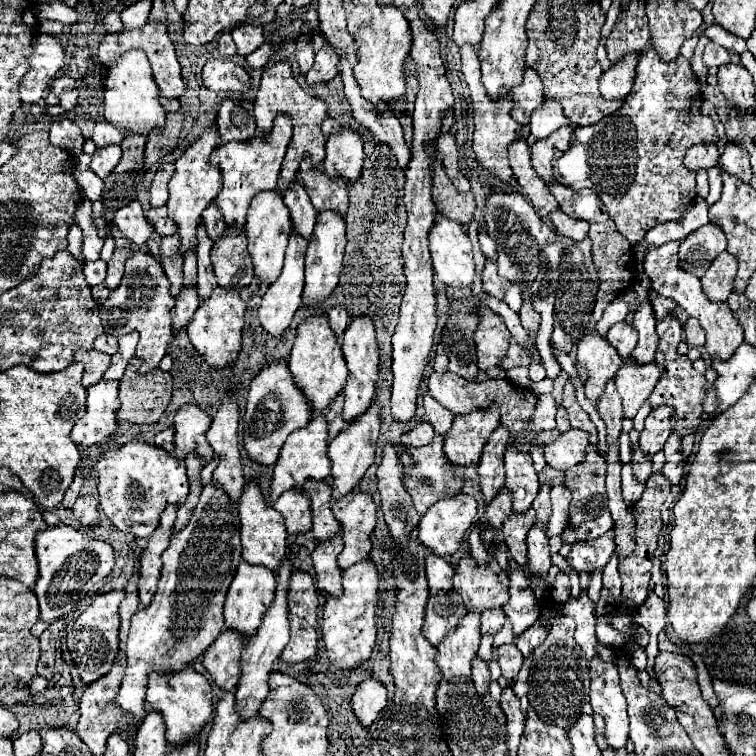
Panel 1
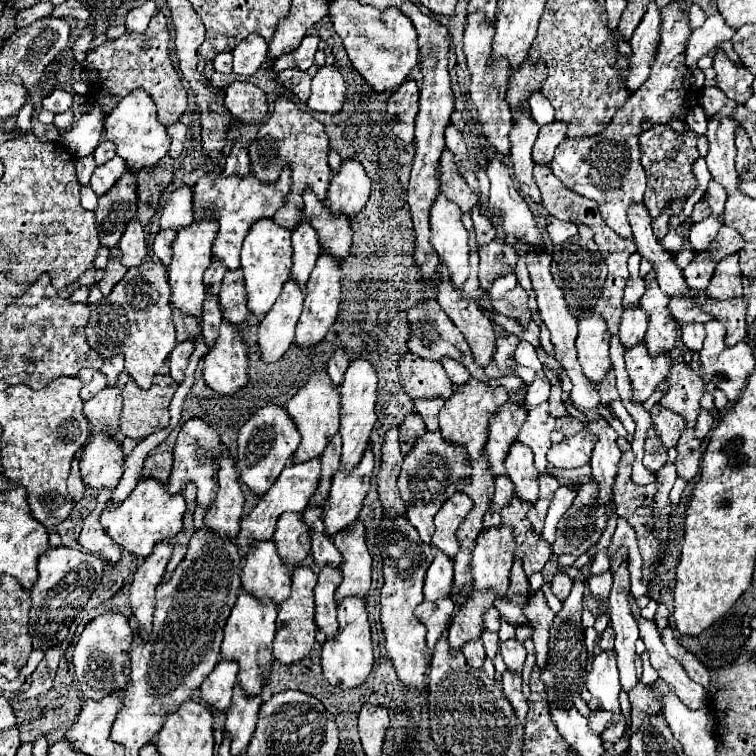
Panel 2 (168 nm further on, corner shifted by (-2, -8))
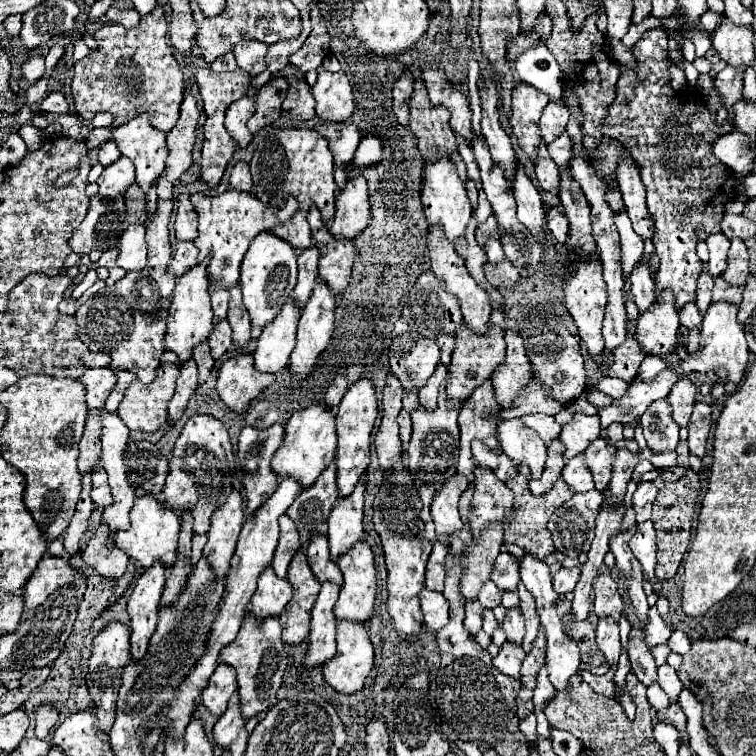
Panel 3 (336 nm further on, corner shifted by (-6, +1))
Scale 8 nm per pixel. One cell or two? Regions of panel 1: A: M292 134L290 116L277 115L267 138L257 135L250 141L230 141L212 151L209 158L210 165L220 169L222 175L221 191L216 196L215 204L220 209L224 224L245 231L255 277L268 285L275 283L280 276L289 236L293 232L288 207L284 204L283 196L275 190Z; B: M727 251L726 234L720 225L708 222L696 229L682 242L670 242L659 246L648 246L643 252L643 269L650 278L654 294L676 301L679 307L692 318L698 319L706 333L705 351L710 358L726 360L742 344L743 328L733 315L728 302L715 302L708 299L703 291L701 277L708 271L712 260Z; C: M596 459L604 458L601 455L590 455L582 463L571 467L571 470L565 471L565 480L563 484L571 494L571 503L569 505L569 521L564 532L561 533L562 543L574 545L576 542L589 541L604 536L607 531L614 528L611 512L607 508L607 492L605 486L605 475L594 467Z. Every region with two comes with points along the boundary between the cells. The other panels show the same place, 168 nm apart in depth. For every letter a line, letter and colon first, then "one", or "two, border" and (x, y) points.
A: two, border (274, 190), (262, 190), (249, 202), (243, 229)
B: two, border (679, 242), (677, 248), (679, 266), (700, 278)
C: one

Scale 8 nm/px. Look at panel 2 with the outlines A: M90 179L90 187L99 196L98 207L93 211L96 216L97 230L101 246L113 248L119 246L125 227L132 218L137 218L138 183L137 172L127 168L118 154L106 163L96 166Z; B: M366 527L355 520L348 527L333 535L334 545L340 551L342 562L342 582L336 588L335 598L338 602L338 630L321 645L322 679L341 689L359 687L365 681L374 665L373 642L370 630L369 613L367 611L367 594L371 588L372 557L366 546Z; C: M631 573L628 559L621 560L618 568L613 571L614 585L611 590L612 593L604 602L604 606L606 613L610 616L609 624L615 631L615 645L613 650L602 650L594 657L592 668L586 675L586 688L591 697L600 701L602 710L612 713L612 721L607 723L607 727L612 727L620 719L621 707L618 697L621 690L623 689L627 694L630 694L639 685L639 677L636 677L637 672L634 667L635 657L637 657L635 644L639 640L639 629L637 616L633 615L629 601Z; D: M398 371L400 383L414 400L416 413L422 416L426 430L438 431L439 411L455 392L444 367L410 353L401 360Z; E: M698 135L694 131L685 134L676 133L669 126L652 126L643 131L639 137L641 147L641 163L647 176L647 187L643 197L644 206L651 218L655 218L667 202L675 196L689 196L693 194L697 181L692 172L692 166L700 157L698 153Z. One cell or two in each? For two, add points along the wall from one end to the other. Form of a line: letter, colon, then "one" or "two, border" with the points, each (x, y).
A: two, border (127, 168), (109, 189), (99, 196)
B: two, border (365, 599), (361, 596), (351, 595), (346, 596), (338, 603)
C: two, border (614, 650), (617, 670), (621, 689)
D: two, border (414, 400), (417, 398), (434, 397), (441, 397), (444, 400)
E: one

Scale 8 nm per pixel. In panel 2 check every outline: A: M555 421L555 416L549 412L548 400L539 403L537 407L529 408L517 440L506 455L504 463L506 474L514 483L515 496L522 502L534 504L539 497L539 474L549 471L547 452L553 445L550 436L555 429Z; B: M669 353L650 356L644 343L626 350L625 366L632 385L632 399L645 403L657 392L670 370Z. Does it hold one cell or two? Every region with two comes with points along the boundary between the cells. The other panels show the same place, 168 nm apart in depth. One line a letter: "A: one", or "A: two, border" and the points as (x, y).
A: two, border (517, 440), (530, 449), (535, 469), (539, 473)
B: one

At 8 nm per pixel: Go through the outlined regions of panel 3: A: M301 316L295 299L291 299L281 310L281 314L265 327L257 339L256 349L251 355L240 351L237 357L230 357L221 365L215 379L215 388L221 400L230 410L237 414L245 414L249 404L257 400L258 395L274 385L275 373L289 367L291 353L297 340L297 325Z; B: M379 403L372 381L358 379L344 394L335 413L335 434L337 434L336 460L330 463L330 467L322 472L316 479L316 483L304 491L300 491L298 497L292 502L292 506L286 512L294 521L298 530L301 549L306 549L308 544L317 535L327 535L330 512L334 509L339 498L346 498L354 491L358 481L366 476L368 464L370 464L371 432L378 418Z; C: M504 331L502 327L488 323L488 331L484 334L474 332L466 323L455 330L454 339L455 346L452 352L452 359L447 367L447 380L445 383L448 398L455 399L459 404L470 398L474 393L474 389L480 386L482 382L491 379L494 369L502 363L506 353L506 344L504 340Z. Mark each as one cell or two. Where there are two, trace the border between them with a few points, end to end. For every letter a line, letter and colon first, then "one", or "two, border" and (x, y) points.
A: two, border (253, 355), (253, 363), (260, 371), (274, 373)
B: two, border (335, 460), (334, 476), (339, 497)
C: one

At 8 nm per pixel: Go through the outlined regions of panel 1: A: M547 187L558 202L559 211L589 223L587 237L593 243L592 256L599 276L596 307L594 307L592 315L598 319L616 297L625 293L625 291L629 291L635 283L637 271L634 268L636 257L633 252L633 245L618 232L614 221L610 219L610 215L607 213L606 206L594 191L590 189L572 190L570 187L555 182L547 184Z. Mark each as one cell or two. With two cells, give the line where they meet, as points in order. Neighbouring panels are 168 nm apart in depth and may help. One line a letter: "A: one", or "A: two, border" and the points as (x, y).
A: one

